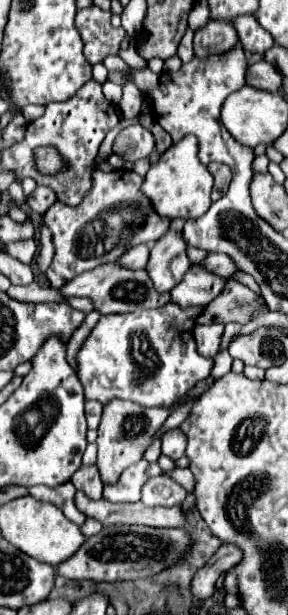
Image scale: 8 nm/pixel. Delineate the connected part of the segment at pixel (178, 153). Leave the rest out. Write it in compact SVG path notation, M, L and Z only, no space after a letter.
M184 137L182 141L174 143L156 165L148 169L148 175L142 183L142 193L150 199L154 211L166 219L200 219L210 207L210 189L212 189L212 175L200 163L196 155L196 137Z

